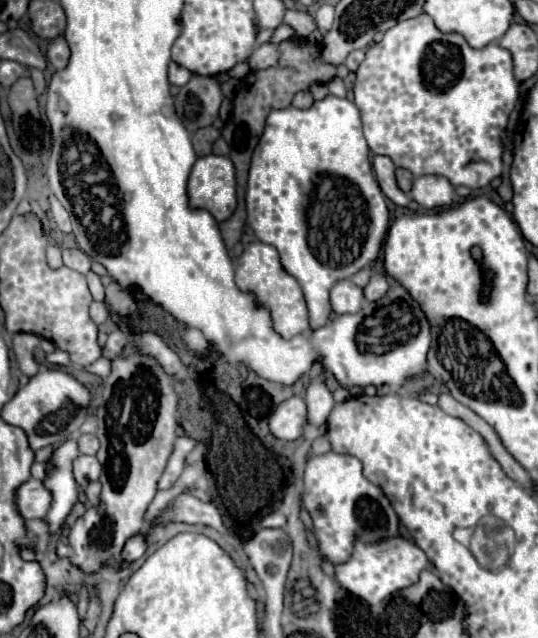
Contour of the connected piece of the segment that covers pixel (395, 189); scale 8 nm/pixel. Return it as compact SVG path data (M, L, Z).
M375 156L373 158L373 168L379 180L379 186L383 190L383 194L397 206L407 206L409 198L405 192L401 192L401 188L395 182L395 164L391 158L387 156Z

